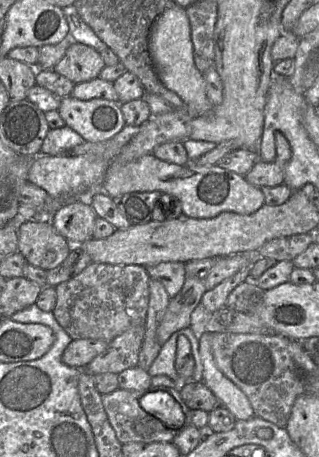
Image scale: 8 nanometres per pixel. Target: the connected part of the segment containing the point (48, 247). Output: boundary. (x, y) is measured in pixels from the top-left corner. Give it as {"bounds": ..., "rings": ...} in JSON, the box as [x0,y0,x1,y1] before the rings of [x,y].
{"bounds":[17,218,73,271],"rings":[[[48,218],[19,222],[17,251],[27,263],[35,267],[45,271],[54,269],[66,259],[72,247],[73,245],[55,230]]]}

